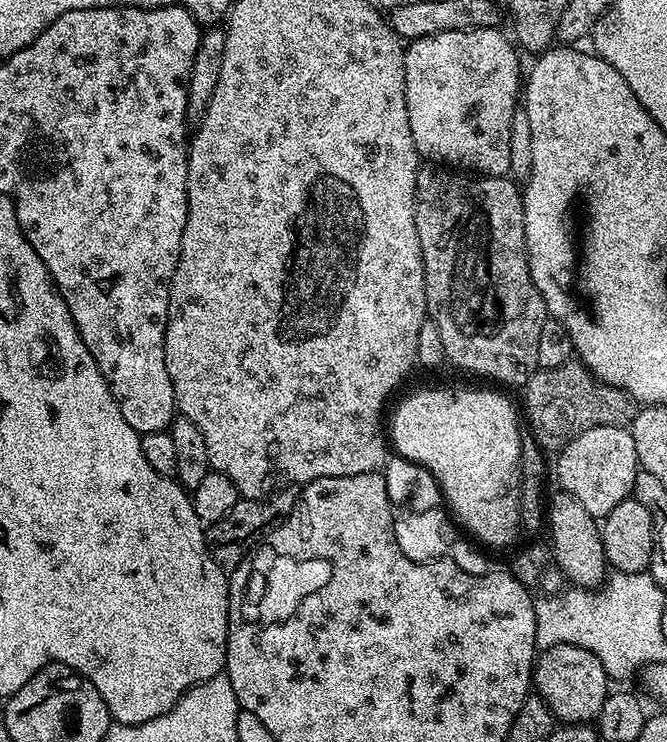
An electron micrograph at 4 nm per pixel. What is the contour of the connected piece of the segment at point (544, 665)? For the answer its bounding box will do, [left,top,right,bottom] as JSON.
[532,644,610,725]

